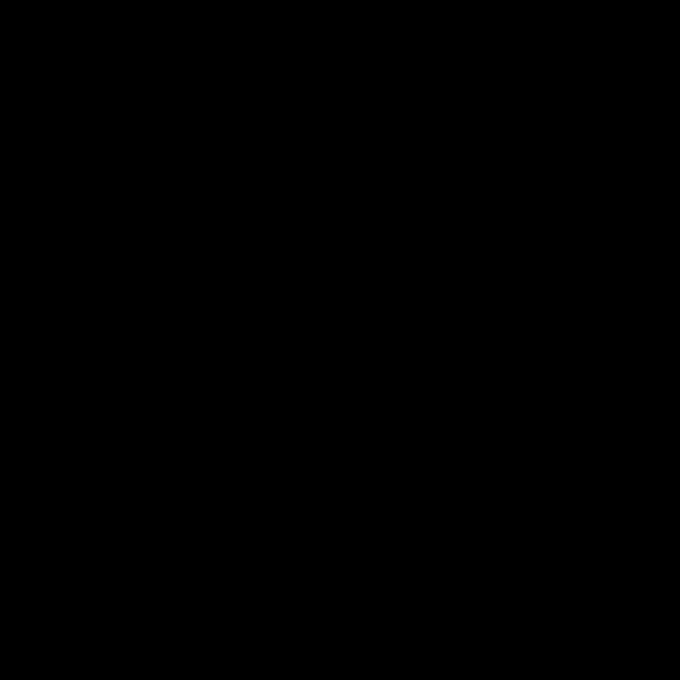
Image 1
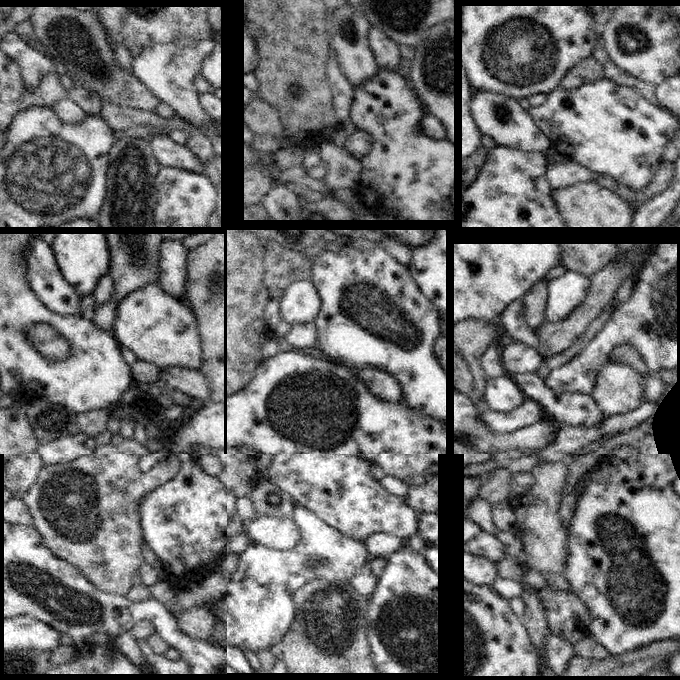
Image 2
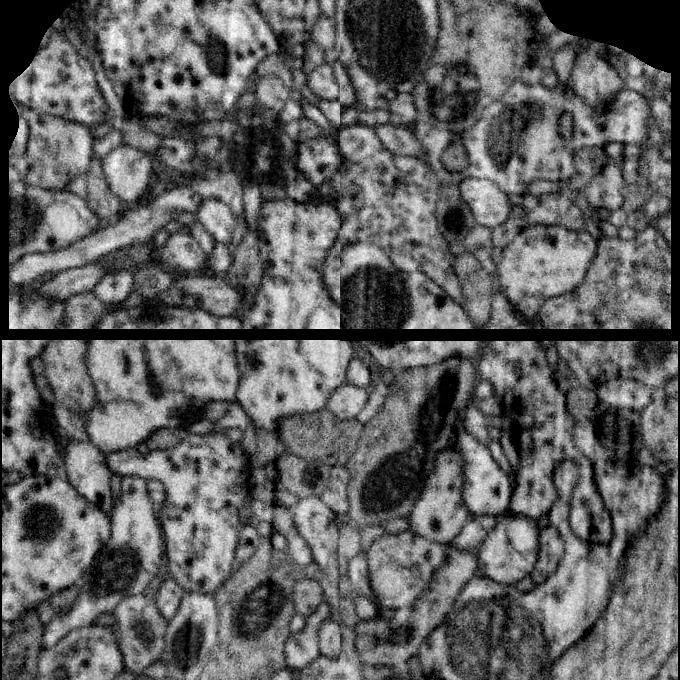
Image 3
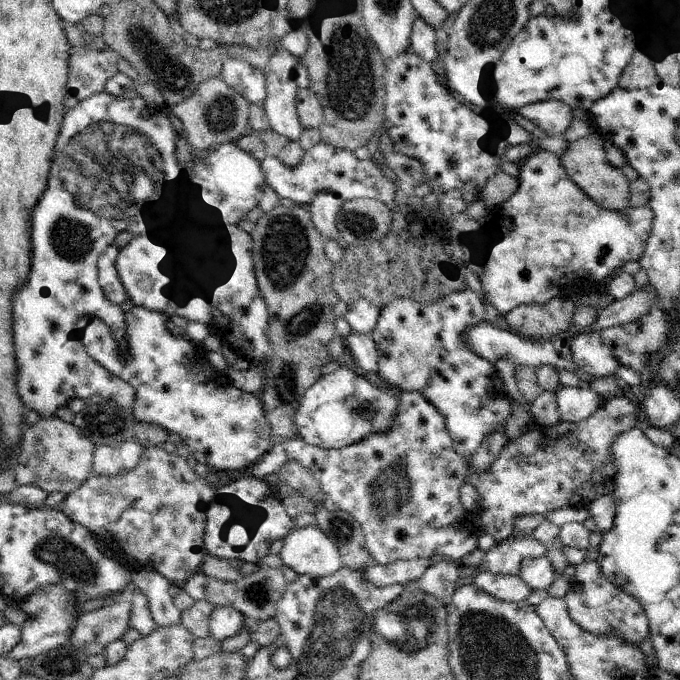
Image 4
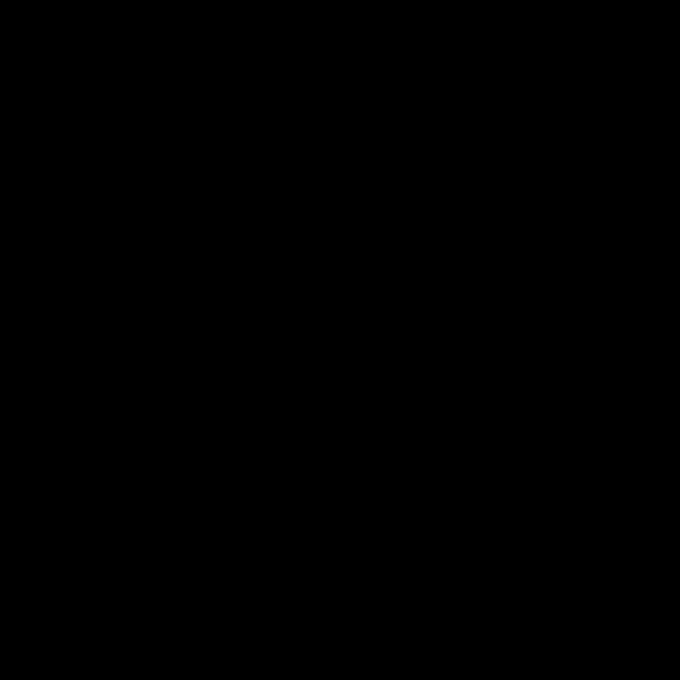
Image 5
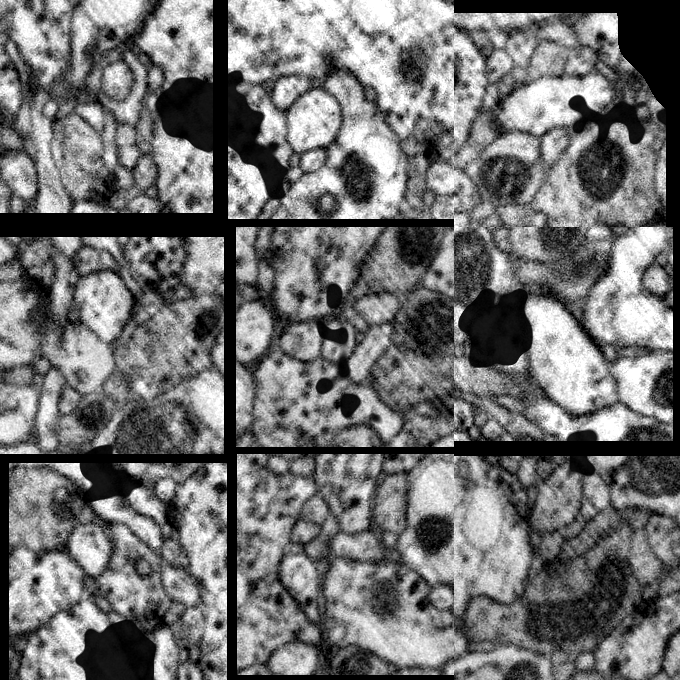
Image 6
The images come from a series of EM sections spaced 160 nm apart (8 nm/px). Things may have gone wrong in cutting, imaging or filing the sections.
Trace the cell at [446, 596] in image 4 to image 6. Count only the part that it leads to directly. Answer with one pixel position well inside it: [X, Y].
[140, 497]

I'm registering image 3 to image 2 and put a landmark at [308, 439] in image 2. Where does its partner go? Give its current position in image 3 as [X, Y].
[393, 275]

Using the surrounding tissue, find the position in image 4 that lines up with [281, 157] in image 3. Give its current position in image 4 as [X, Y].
[535, 480]

